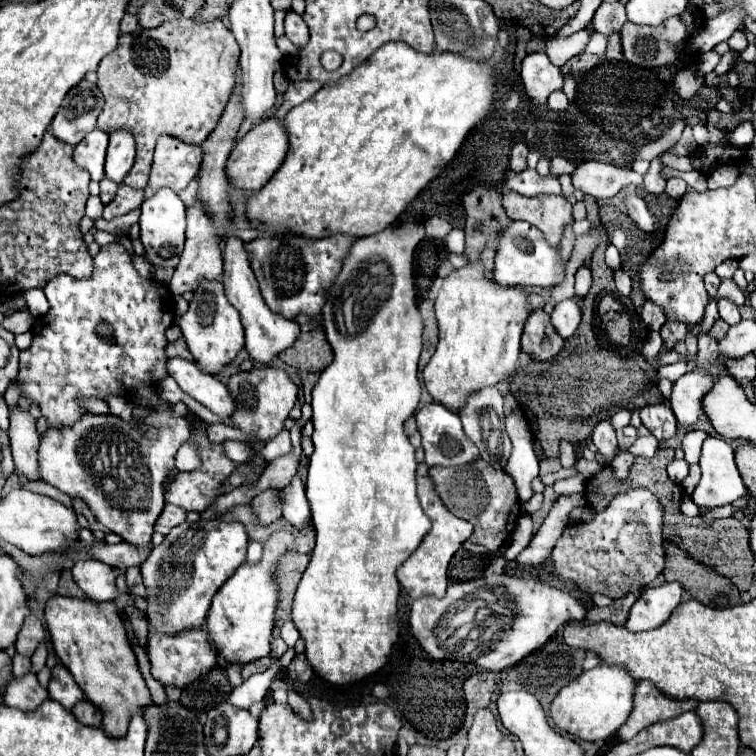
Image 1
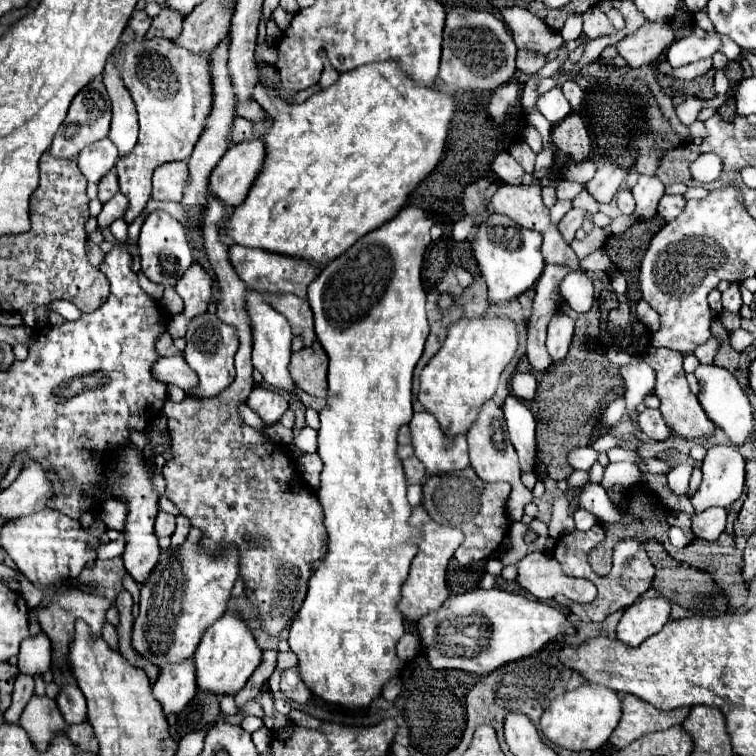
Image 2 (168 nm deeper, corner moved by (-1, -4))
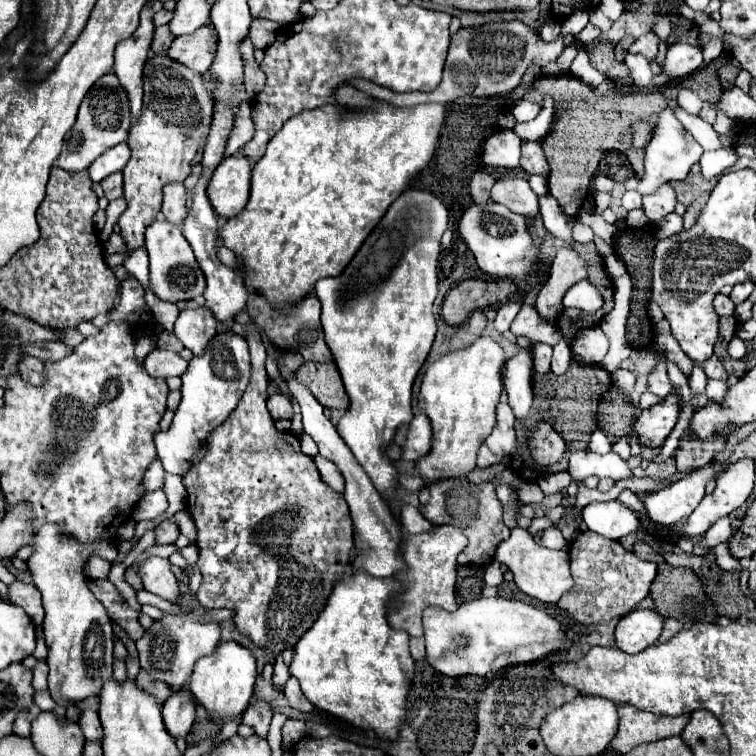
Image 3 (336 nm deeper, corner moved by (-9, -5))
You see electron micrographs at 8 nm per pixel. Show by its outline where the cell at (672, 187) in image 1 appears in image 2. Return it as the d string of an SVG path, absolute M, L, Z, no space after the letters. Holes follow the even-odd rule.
M664 195L658 203L658 215L664 217L666 221L672 221L682 213L684 205L686 205L686 199L682 195Z

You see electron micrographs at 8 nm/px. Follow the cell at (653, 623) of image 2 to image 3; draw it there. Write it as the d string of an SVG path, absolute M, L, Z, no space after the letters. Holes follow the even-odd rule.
M632 610L620 618L614 630L616 648L626 654L638 654L658 642L662 626L664 620L654 610Z

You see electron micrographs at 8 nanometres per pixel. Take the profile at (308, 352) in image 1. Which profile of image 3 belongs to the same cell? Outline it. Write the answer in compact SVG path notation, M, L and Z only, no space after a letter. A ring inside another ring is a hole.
M306 362L298 368L296 378L300 384L304 384L310 390L310 394L322 406L338 408L338 410L346 410L350 406L350 398L344 390L340 372L334 362L326 362L326 364Z

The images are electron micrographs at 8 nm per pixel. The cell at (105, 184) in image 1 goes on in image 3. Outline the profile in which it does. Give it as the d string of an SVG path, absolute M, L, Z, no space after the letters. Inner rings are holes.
M116 172L108 178L102 180L102 190L104 190L104 196L108 200L116 200L124 194L124 186L122 186L122 172Z

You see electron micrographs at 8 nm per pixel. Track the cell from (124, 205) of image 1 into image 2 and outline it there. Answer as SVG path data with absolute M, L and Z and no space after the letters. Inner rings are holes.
M116 193L116 195L102 207L102 213L97 217L98 225L100 225L100 227L108 227L112 221L124 217L126 207L128 207L128 199L126 199L122 193Z

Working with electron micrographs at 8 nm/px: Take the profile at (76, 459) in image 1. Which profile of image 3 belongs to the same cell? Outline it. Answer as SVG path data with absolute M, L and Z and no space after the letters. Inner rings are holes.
M158 556L148 558L146 562L140 564L140 576L142 584L148 592L178 604L178 580L170 570L170 562Z

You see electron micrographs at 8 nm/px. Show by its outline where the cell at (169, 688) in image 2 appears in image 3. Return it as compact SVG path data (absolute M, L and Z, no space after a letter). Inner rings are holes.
M186 688L172 692L172 696L162 706L162 718L164 718L166 730L170 732L170 736L176 736L176 738L186 738L186 734L192 730L194 716L196 716L194 702Z

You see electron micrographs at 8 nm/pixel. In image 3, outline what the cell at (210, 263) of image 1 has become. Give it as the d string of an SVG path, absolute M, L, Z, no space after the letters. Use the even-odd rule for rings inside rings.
M202 306L198 310L180 312L176 326L174 326L174 334L184 344L184 348L192 350L194 356L202 356L208 342L216 334L216 326L218 324L212 312L206 306Z

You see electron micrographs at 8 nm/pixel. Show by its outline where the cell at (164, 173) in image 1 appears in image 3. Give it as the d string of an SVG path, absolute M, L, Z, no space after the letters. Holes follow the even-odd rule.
M168 184L168 186L164 186L162 214L164 214L164 218L170 224L182 228L182 220L186 220L186 216L188 216L186 190L184 190L182 184Z

